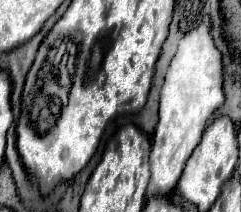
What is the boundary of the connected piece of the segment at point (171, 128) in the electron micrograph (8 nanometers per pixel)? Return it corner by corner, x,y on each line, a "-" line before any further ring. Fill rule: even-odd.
204,20
194,32
188,32
180,44
178,52
170,62
162,92
160,92
160,120
152,138
150,166
152,178
146,190
146,196
166,196
174,190
184,170
192,148
200,142
210,114
224,102
222,90
222,54
218,52
212,34
210,20

